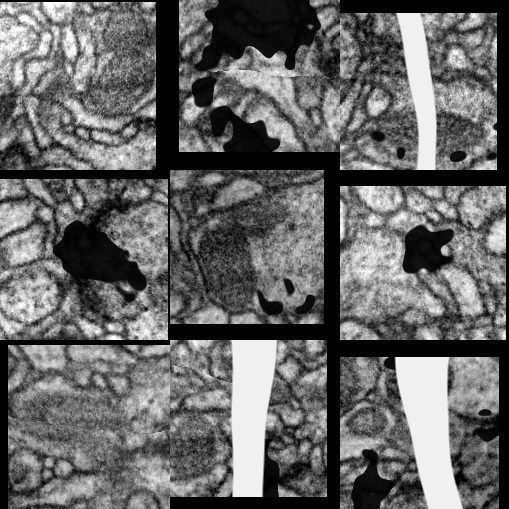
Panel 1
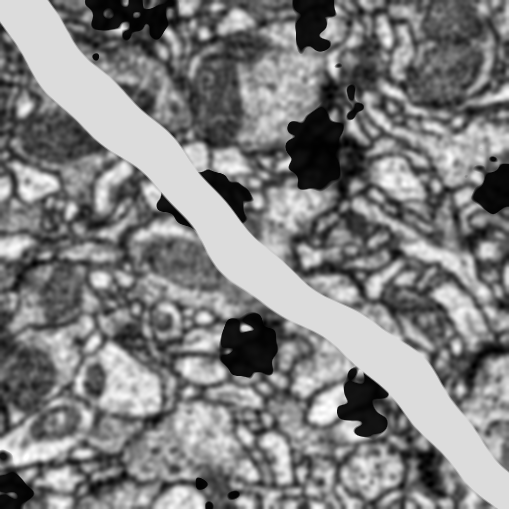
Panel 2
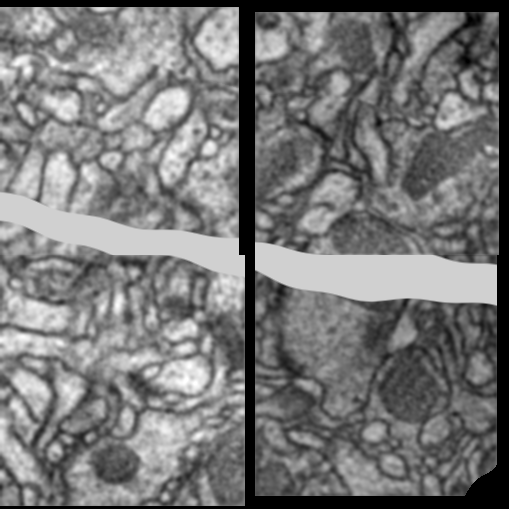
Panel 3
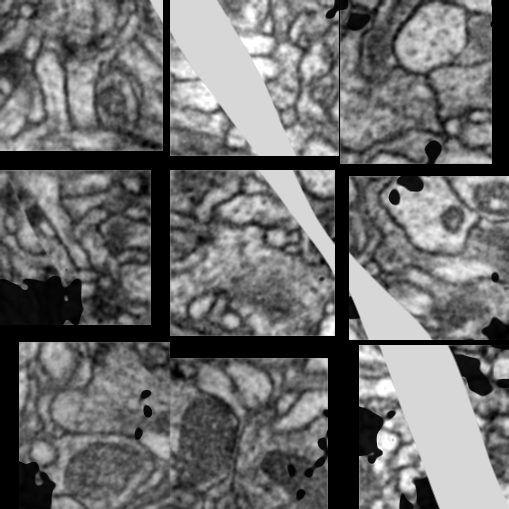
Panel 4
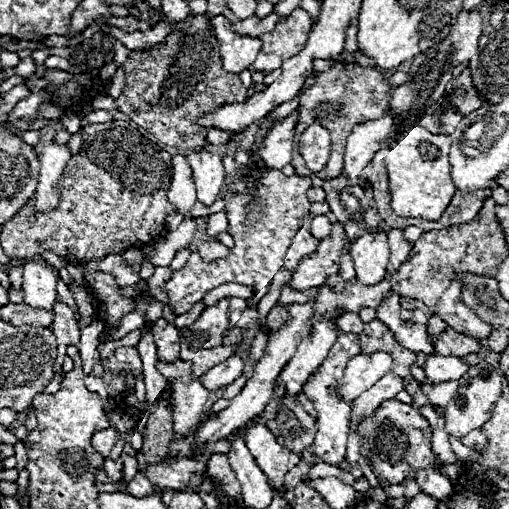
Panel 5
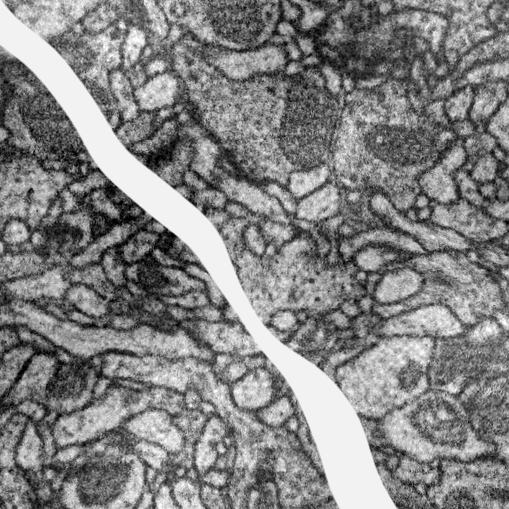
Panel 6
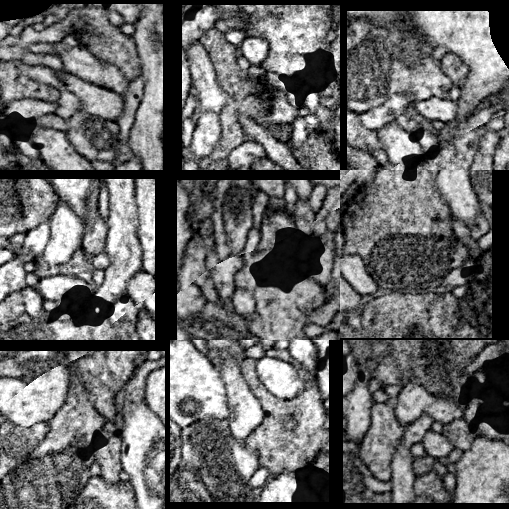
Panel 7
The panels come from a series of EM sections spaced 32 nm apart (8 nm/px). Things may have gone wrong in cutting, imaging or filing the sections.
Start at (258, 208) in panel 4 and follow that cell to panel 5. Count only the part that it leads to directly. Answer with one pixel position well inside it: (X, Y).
(314, 270)

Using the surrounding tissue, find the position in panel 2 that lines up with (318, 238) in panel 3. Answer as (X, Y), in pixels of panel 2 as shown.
(241, 148)

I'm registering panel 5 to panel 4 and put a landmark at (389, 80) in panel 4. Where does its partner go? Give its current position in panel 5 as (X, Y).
(480, 272)

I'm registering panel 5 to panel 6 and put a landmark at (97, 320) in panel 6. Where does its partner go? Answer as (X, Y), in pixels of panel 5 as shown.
(242, 375)

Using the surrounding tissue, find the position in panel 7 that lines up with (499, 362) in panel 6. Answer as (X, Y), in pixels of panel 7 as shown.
(218, 486)

